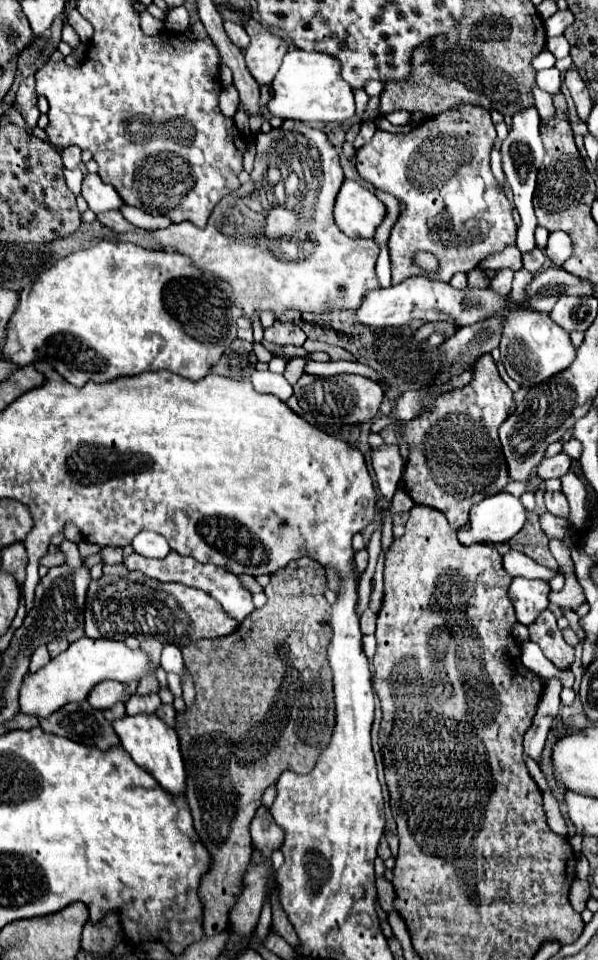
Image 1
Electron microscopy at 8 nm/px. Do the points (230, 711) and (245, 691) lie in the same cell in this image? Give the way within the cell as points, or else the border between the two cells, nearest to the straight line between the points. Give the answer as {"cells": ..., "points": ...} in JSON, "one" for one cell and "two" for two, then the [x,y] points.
{"cells":"one","points":[[230,707]]}

